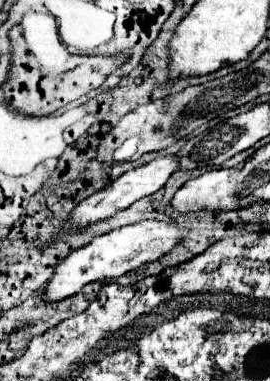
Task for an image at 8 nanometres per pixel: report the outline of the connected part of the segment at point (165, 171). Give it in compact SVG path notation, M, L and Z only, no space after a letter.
M165 155L165 157L153 159L153 161L149 161L149 163L141 165L141 167L137 167L137 169L131 169L131 171L123 173L123 175L117 177L115 181L107 183L101 191L97 191L95 195L87 197L85 201L81 201L81 203L73 209L71 223L63 223L63 227L65 227L65 229L71 227L71 225L75 225L75 227L87 227L89 223L107 219L107 217L111 217L113 213L117 213L119 209L125 209L125 207L129 207L131 203L139 201L141 197L147 197L147 195L159 191L159 189L167 183L167 179L179 169L179 161L181 161L179 155Z

